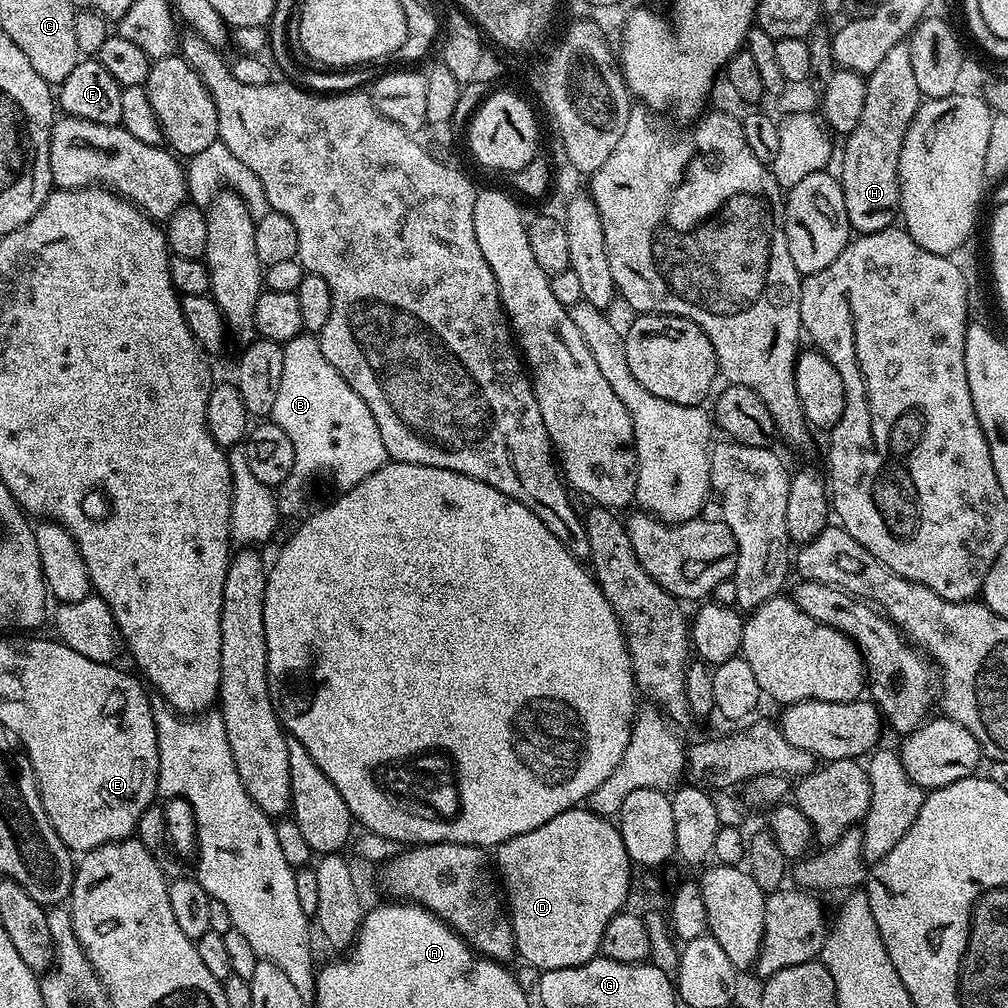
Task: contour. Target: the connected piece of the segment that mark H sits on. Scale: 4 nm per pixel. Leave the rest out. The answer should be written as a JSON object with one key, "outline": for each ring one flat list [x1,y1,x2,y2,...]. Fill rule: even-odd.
{"outline":[[900,43,894,46,894,50,890,50,890,54,886,54,886,58,882,58,882,62,878,62,878,66,874,66,872,72,866,76,866,106,862,106,862,118,858,118,858,126,854,126,854,130,847,133,844,144,844,153,839,153,838,164,840,160,840,172,838,171,838,179,842,186,842,198,846,202,846,218,851,226,853,233,863,234,865,232,877,232,878,230,886,230,893,227,897,223,898,213,900,210,900,175,898,174,898,158,902,154,902,142,906,138,906,130,910,126,910,122,914,118,914,114,920,109,922,103,922,95,919,92,917,79,914,78,913,63,911,62,911,52,907,43]]}

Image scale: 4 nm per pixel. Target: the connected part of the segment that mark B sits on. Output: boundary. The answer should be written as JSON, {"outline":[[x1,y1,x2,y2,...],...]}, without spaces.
{"outline":[[301,334,282,347,282,379,278,382,278,395,274,398,270,420,285,432,286,438,290,438,294,446,294,470,278,488,279,509,288,517,303,506,304,492,300,487,307,480,315,476,329,476,337,484,337,489,347,490,370,478,370,474,389,463,389,459,382,434,378,434,378,422,374,422,374,414,370,414,370,406,366,406,366,402,354,394,346,378,342,378,342,374,338,374,338,370,326,362,326,354,322,354,319,339,312,334]]}

